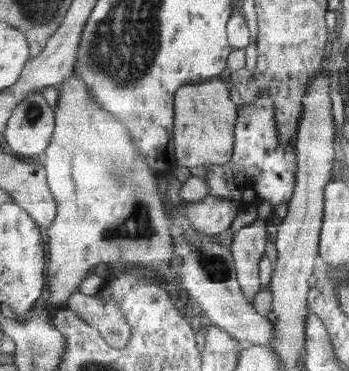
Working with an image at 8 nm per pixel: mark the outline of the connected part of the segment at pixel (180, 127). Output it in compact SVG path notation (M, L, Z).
M221 78L201 84L185 84L176 93L174 145L178 165L226 165L232 161L239 109L236 109L230 89Z

